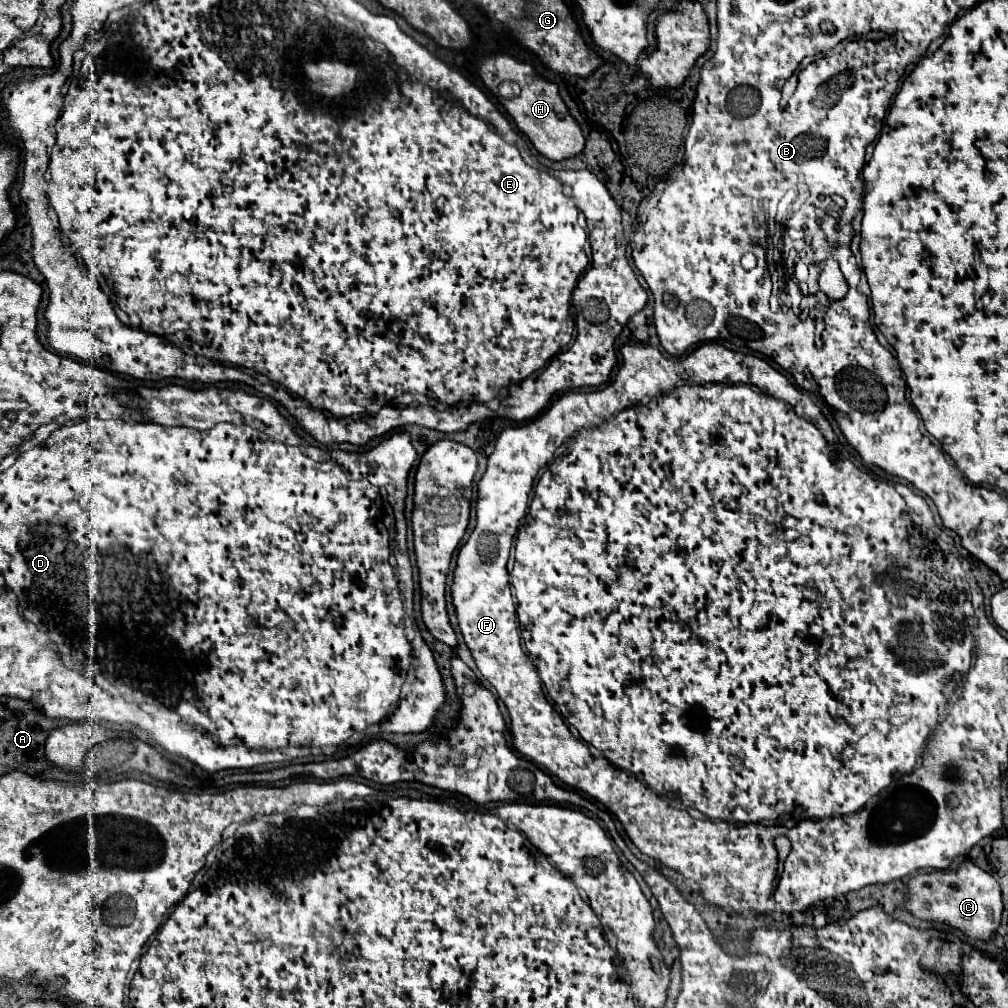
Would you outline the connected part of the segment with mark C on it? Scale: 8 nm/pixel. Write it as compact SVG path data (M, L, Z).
M963 862L957 870L935 870L911 878L905 908L921 920L947 922L971 938L987 940L1001 922L1003 902L997 880L973 862Z

